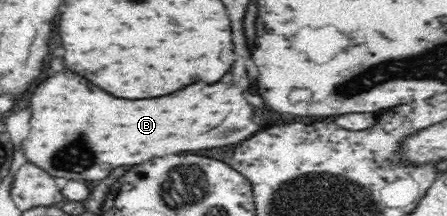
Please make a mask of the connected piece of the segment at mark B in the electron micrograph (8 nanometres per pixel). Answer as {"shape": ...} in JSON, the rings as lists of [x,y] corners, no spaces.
{"shape":[[[242,61],[234,63],[232,75],[232,83],[194,83],[176,91],[174,95],[156,99],[118,99],[80,75],[56,75],[44,81],[32,95],[32,129],[30,135],[21,141],[23,154],[28,162],[48,171],[48,175],[54,178],[64,177],[67,180],[85,182],[106,179],[110,171],[114,167],[120,167],[122,163],[136,165],[160,155],[176,155],[184,151],[200,151],[240,143],[254,135],[260,127],[252,121],[254,109],[244,99],[244,91],[250,89],[252,81]]]}

